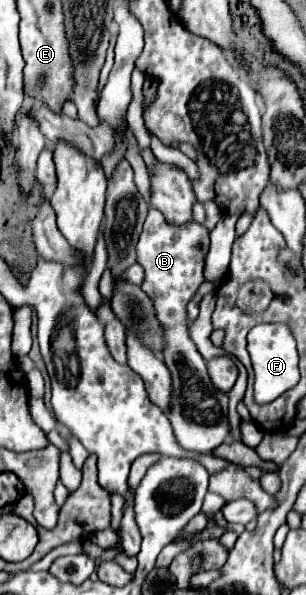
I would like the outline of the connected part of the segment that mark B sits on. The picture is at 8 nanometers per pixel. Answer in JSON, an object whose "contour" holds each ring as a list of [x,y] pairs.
{"contour":[[[149,208],[149,216],[143,224],[143,232],[137,244],[137,264],[141,264],[145,278],[141,288],[149,294],[157,320],[163,330],[165,346],[161,350],[163,362],[171,372],[171,406],[167,418],[173,426],[177,444],[189,452],[207,454],[225,442],[229,432],[229,398],[225,392],[217,390],[209,378],[207,362],[199,354],[195,342],[189,334],[187,304],[199,292],[199,286],[205,282],[203,266],[209,250],[209,230],[197,222],[187,226],[167,224],[163,214],[155,208]]]}

